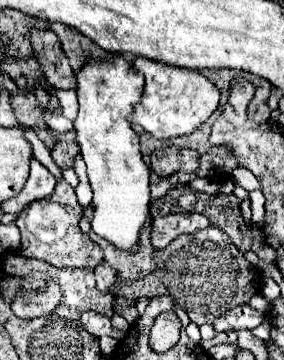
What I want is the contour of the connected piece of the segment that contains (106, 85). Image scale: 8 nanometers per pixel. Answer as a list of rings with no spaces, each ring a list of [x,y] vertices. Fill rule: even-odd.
[[[115,56],[113,62],[89,62],[77,72],[79,114],[75,118],[77,144],[87,164],[87,176],[93,188],[91,228],[121,252],[135,254],[141,230],[151,220],[149,214],[149,168],[139,152],[139,138],[131,130],[127,116],[143,96],[143,76],[133,70],[131,62]]]

